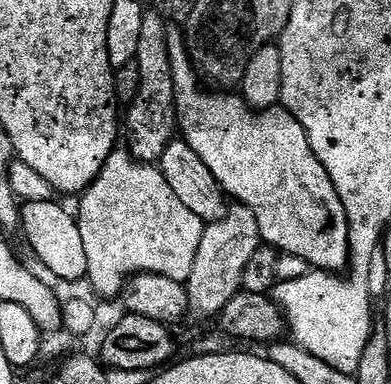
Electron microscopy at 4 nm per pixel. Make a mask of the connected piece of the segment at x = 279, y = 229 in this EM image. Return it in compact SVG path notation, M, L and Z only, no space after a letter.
M168 32L167 42L169 43L169 59L173 67L173 83L175 84L175 115L177 118L177 129L181 134L182 140L189 143L189 147L193 147L193 151L197 151L197 155L201 155L205 167L209 167L209 171L213 171L213 179L217 179L217 183L224 191L224 194L232 202L249 207L257 215L257 227L261 231L263 241L270 245L279 253L288 253L289 255L297 255L297 259L305 259L305 263L312 270L326 271L329 273L339 273L348 268L351 260L351 248L349 247L349 219L345 215L345 207L341 203L341 195L337 195L337 187L333 187L333 179L329 179L329 171L325 171L325 167L321 167L321 159L317 159L317 155L313 155L313 147L309 147L309 135L305 135L305 127L301 127L301 123L297 123L297 119L282 107L272 107L269 109L253 109L242 96L235 91L215 91L219 93L210 93L207 89L199 86L201 82L200 74L197 72L195 62L187 53L187 43L182 32Z

